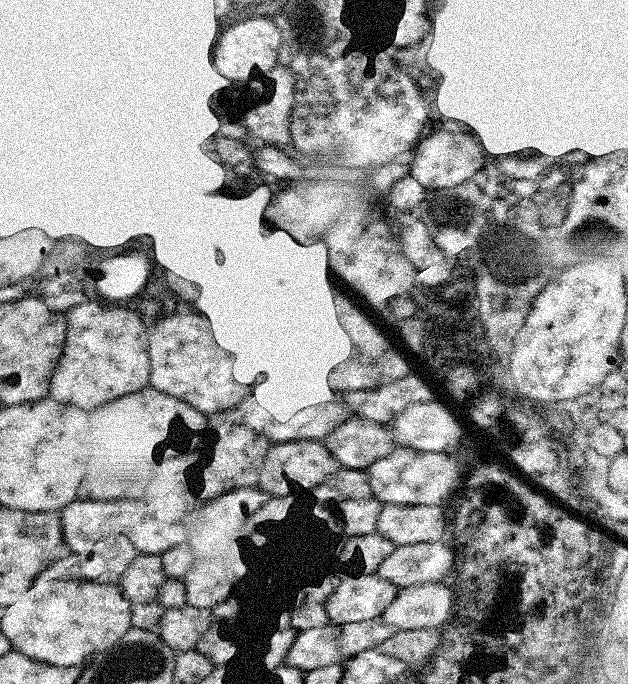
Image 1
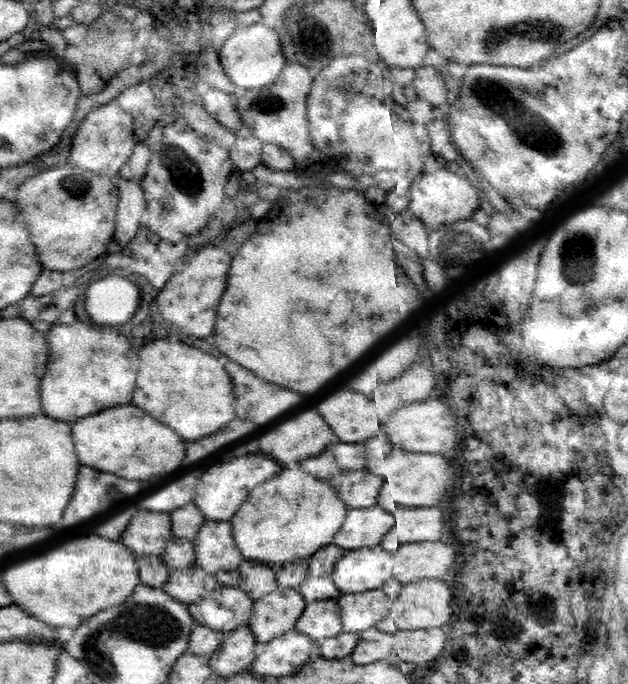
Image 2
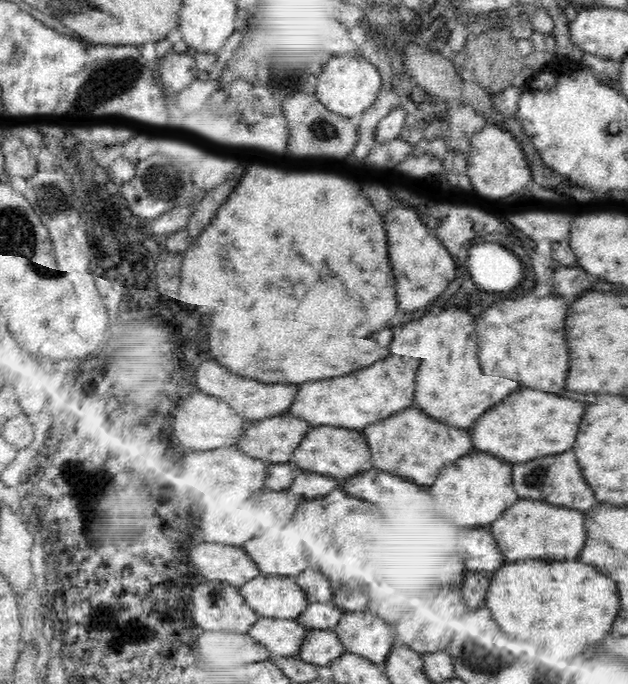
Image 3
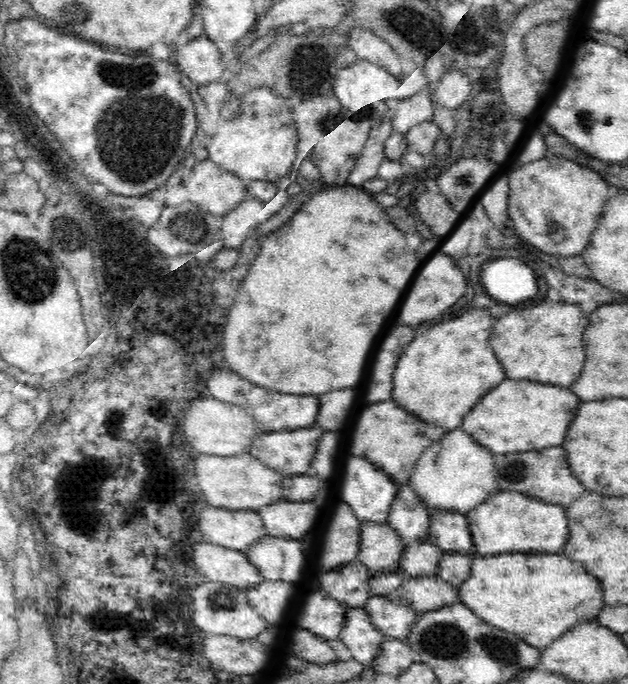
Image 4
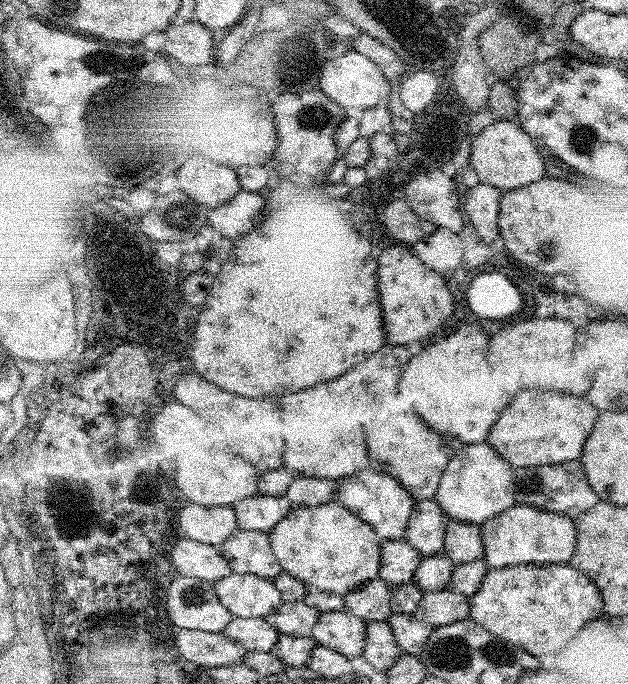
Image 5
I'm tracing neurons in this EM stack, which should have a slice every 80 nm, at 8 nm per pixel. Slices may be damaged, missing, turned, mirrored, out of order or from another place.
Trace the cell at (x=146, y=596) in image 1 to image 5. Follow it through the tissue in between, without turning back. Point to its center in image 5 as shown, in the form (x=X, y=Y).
(x=463, y=541)

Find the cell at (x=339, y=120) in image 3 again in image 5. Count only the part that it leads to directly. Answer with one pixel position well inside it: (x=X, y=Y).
(x=306, y=151)

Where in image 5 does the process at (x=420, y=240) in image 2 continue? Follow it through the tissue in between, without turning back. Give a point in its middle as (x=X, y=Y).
(x=246, y=213)

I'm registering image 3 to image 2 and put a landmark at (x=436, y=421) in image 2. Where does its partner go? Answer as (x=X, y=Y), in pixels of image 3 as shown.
(x=195, y=416)

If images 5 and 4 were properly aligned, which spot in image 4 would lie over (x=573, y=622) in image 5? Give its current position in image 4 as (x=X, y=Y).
(x=565, y=611)

